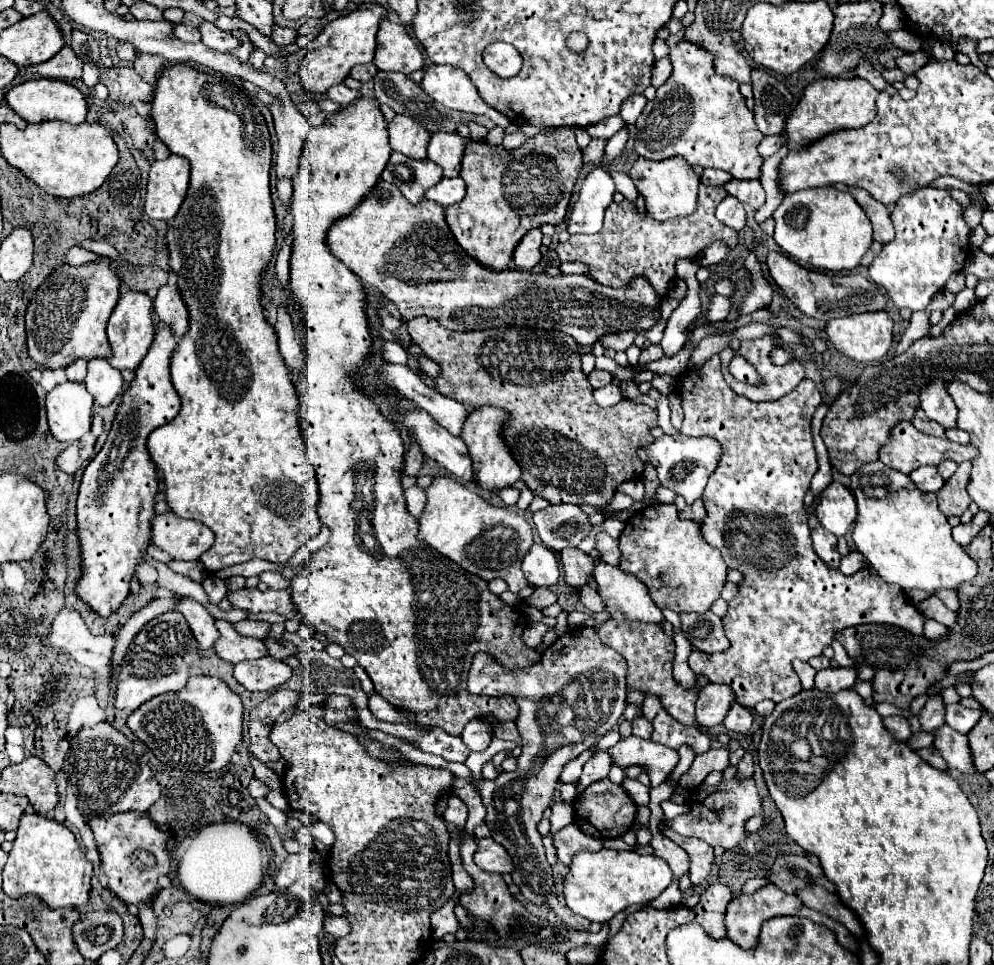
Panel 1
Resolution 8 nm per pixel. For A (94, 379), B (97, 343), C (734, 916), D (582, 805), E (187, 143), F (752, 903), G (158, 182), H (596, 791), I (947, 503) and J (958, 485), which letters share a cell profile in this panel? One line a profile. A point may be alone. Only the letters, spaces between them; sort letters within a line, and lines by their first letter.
A
B
C F
D H
E
G
I J

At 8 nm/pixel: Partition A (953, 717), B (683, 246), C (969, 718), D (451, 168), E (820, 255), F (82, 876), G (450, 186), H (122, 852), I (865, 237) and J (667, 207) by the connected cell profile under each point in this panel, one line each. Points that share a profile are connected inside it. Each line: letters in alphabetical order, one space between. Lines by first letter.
A C
B
D
E I
F
G
H
J

